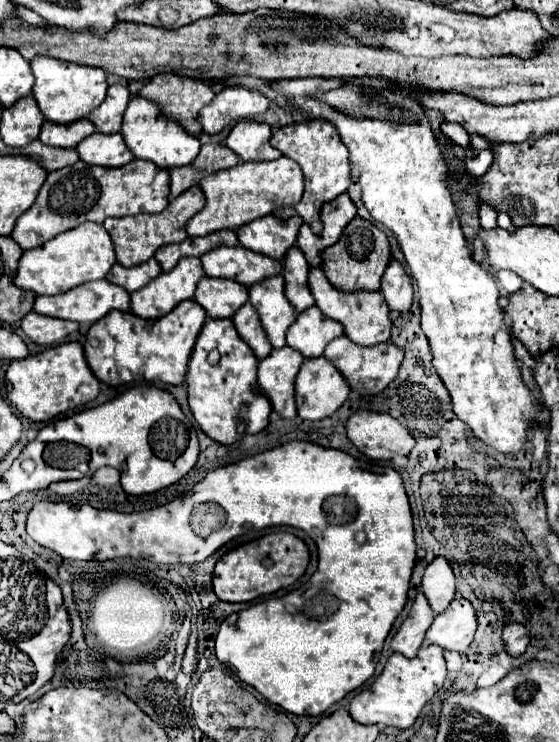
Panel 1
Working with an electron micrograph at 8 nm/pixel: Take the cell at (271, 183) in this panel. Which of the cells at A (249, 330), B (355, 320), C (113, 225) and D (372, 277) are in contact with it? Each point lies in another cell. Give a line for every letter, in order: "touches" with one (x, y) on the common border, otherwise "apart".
A: apart
B: apart
C: touches (197, 212)
D: apart

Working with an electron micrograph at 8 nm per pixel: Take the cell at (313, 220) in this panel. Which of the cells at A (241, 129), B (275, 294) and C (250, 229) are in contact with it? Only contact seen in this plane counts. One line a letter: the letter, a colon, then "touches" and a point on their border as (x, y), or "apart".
A: touches (272, 145)
B: apart
C: touches (299, 217)

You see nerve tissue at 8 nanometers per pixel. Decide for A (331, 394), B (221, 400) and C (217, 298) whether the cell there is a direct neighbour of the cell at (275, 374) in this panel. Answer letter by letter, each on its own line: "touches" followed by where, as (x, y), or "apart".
A: touches (294, 387)
B: touches (262, 389)
C: apart

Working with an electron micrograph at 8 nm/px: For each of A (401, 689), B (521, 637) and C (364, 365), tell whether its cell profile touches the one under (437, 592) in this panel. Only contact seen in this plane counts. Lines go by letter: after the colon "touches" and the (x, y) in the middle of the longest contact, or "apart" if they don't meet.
A: apart
B: apart
C: apart

